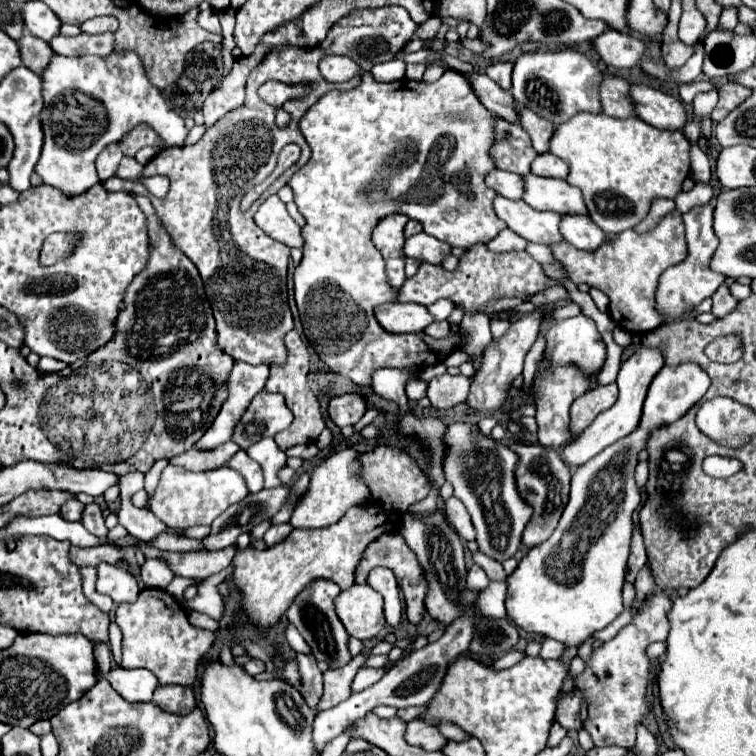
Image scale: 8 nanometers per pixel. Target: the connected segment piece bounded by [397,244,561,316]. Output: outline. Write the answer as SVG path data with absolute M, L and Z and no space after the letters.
M485 244L471 246L461 258L459 266L449 272L441 266L433 266L429 262L421 262L415 276L407 278L397 294L397 302L417 302L423 306L431 306L433 302L447 298L453 304L461 306L465 314L483 312L489 316L497 316L503 312L515 312L515 308L533 294L543 292L549 286L561 286L559 280L553 280L545 274L543 266L533 260L527 252L491 252Z

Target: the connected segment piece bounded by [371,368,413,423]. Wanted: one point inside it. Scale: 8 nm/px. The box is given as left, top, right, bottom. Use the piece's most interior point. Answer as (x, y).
(393, 389)

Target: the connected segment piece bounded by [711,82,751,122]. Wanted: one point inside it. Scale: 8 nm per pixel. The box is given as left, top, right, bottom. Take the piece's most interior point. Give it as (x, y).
(731, 94)

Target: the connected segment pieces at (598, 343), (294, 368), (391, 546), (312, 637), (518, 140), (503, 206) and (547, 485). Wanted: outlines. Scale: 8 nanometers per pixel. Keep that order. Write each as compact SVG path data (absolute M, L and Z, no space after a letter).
M545 312L541 318L541 330L545 332L545 350L543 356L547 356L551 360L551 370L559 368L559 366L567 366L573 364L577 366L587 378L593 378L599 374L599 370L605 364L605 342L601 340L601 334L595 326L595 322L583 314L575 316L575 318L567 318L567 320L553 320L551 312Z
M297 330L287 332L285 336L285 348L287 348L287 362L285 366L271 366L271 374L269 374L269 382L265 384L265 389L279 392L285 396L285 404L289 406L289 410L293 412L293 422L289 428L285 428L283 432L279 432L275 436L275 442L281 450L287 450L291 446L297 444L307 444L307 442L315 442L317 436L323 432L325 422L323 422L323 414L321 414L321 406L317 396L313 394L313 390L309 388L307 382L307 374L309 374L309 352L305 342L301 340Z
M397 530L393 532L385 532L381 534L375 542L371 542L367 548L365 548L365 554L357 566L357 584L365 585L367 580L367 574L371 568L375 566L385 566L389 570L393 570L397 582L399 582L399 588L405 596L405 604L407 604L407 618L413 622L413 624L419 624L421 622L421 616L425 614L425 606L423 606L423 598L425 598L425 592L427 592L427 584L425 584L425 576L423 576L423 570L417 562L417 556L409 550L409 546L405 546L405 540L401 538L401 534Z
M321 578L317 582L309 582L309 586L305 586L305 590L301 590L301 594L297 594L297 598L291 602L289 612L285 612L287 620L301 632L305 642L311 646L313 656L319 662L329 662L331 668L341 668L351 660L351 654L347 650L349 634L343 628L343 624L337 618L335 608L333 608L333 598L339 592L341 592L341 588L335 582L327 582L325 578Z
M495 118L495 138L493 146L489 148L489 154L493 158L495 168L509 170L515 174L527 174L533 158L537 152L533 150L529 136L525 130L521 130L519 124L503 122L503 118Z
M497 196L493 200L493 208L497 218L505 220L507 228L525 238L527 242L549 246L563 240L559 232L561 216L557 212L537 212L523 200L509 200L503 196Z
M511 442L509 448L519 456L517 462L517 490L521 494L521 498L525 498L525 502L529 502L529 506L533 508L533 518L529 520L525 532L523 532L523 546L533 548L541 542L545 542L553 530L557 528L557 522L563 514L563 504L567 504L569 500L569 482L571 482L571 470L565 466L565 462L561 460L561 454L557 450L533 444L521 444L521 442Z

